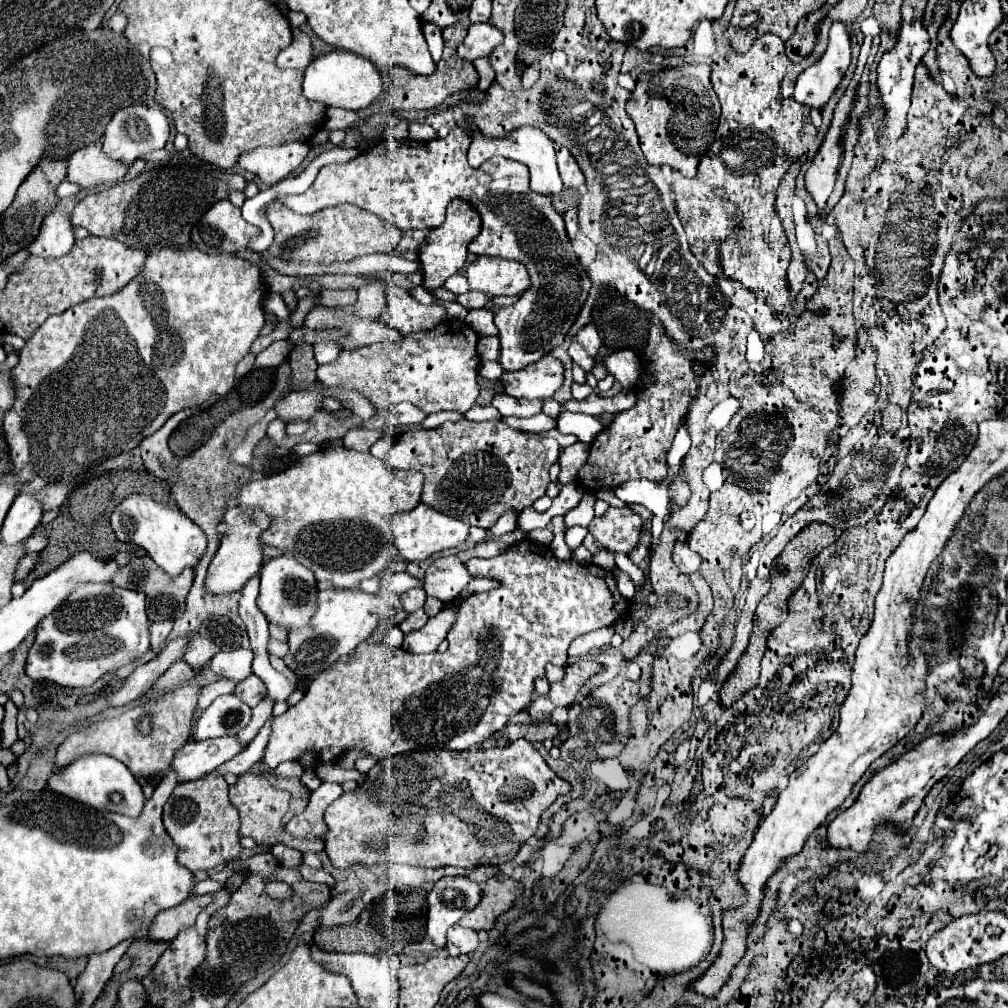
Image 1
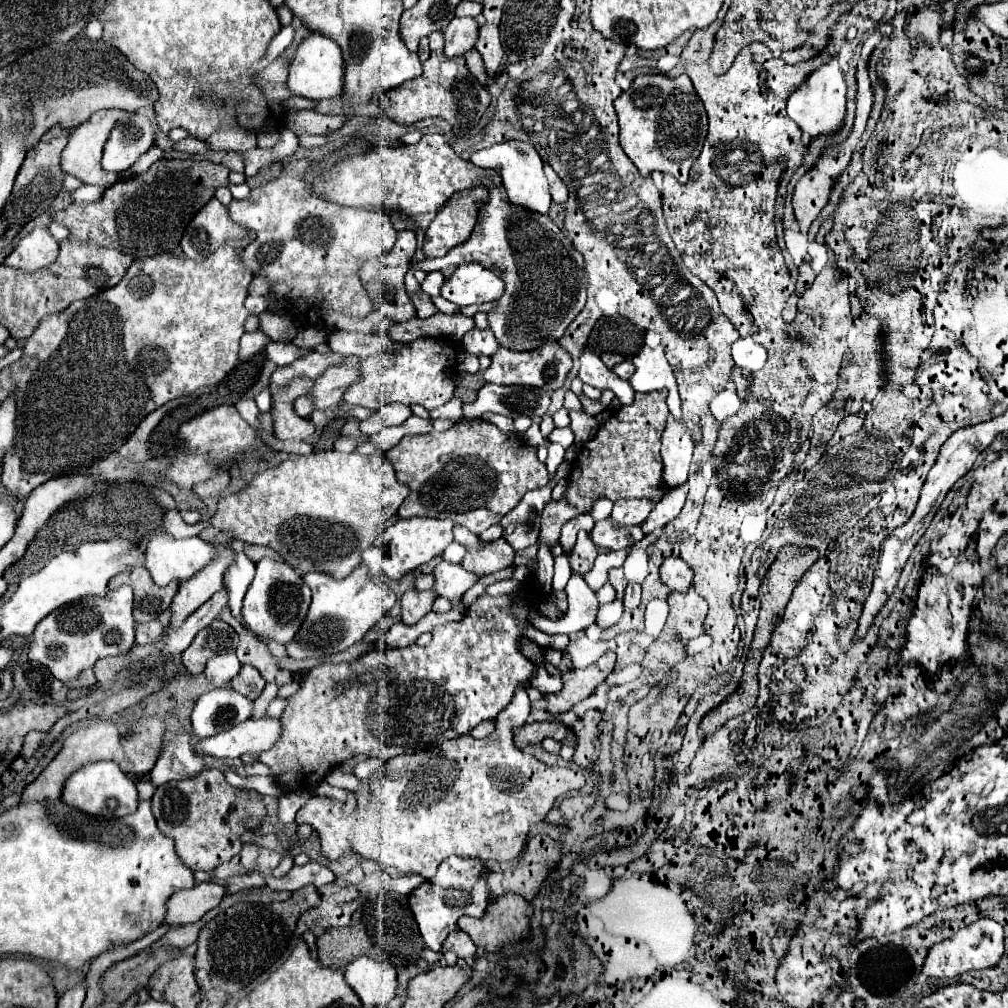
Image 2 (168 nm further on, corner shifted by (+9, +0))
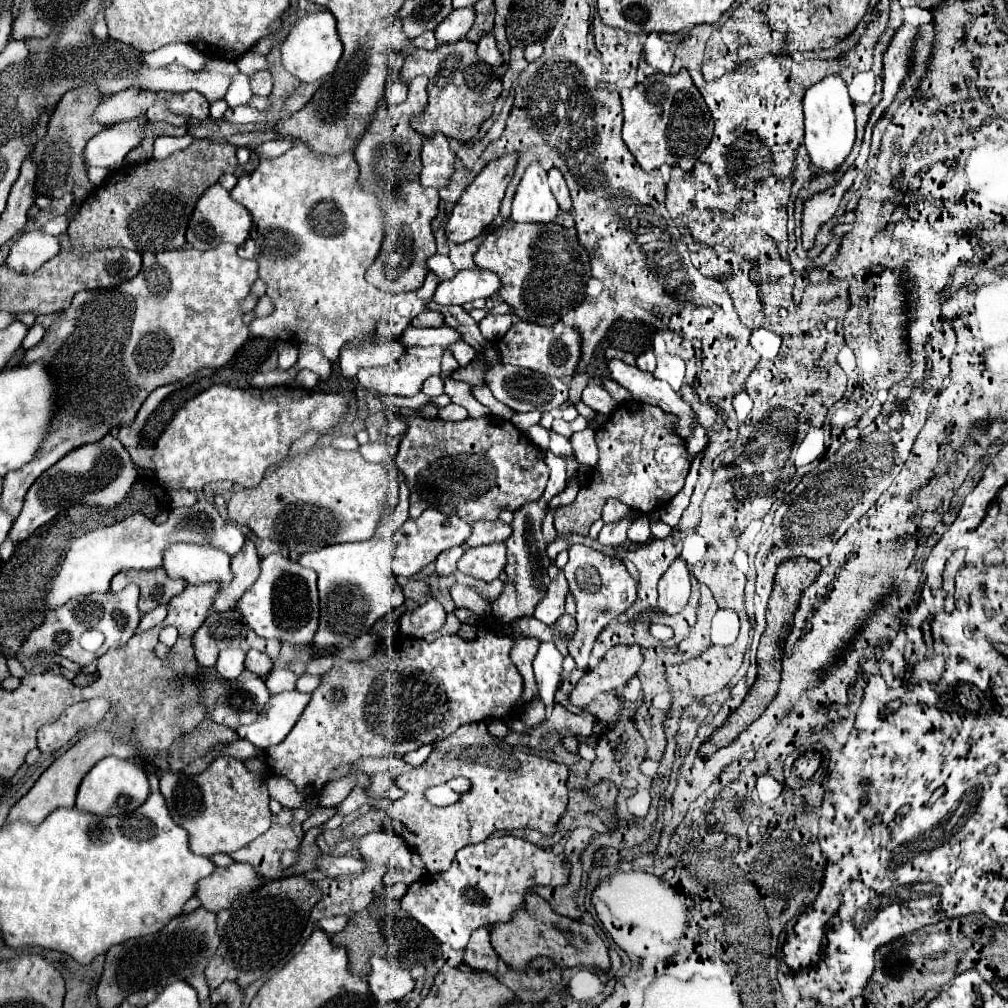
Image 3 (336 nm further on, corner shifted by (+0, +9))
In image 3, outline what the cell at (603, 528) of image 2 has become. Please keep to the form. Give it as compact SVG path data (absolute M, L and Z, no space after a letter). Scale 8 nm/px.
M643 520L635 522L635 524L627 530L627 538L629 538L631 542L635 542L635 544L643 544L643 542L647 542L647 540L651 538L649 520L647 520L647 522L643 522Z

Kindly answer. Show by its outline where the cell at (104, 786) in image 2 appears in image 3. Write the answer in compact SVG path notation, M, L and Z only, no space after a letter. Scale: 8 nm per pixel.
M107 756L93 766L91 772L83 778L77 792L77 808L95 816L119 816L129 814L139 808L149 796L149 782L145 772L129 760L119 760L115 756Z

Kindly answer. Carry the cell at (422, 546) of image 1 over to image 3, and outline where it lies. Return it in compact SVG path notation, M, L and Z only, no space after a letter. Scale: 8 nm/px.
M435 508L425 510L419 518L407 518L405 524L395 532L395 560L393 560L393 572L401 578L411 578L427 564L435 562L437 556L443 550L449 550L453 546L461 546L471 536L471 526L463 522L455 514L443 514Z

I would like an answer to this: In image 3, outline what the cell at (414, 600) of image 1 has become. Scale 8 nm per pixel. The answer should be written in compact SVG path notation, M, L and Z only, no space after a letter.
M429 598L427 604L401 616L401 634L407 638L423 638L425 634L437 632L445 624L445 616L445 608L435 598Z

